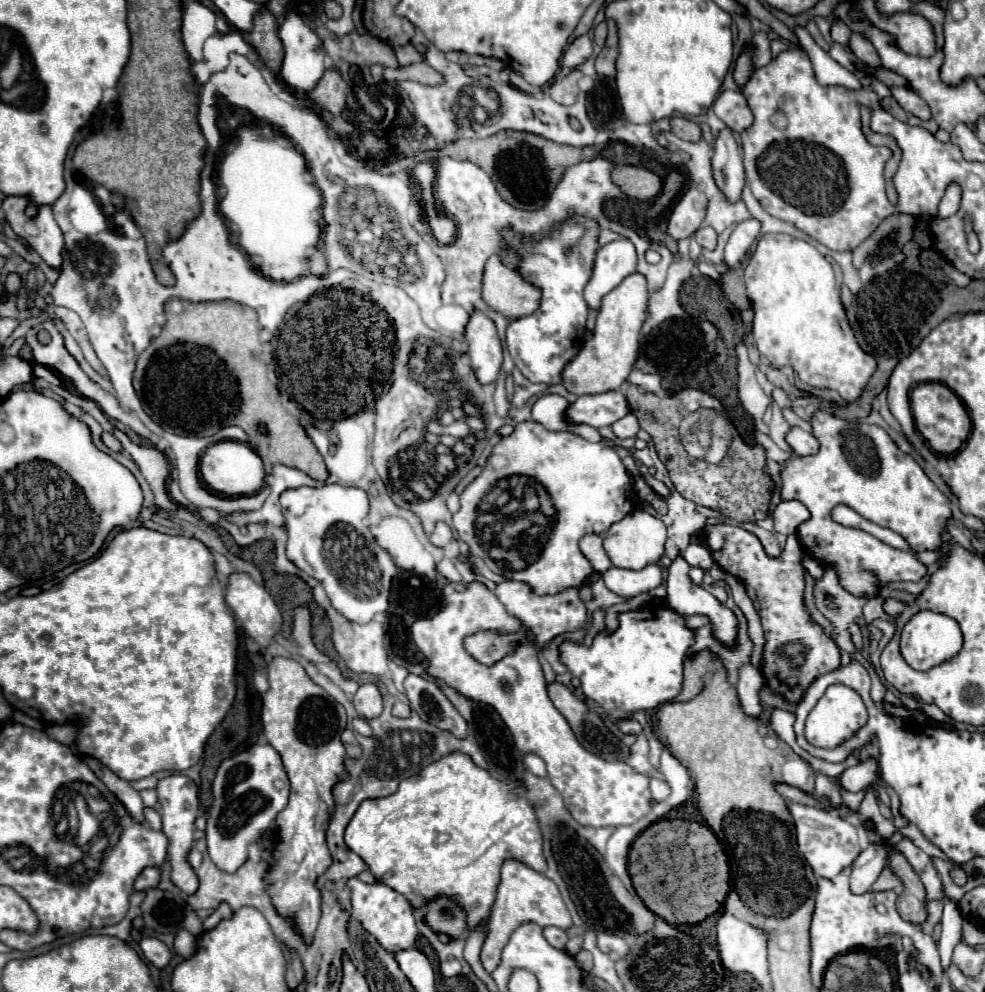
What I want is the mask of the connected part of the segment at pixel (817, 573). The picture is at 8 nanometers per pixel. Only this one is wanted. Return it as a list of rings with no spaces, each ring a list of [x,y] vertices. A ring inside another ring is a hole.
[[[812,558],[802,560],[802,566],[804,566],[804,570],[806,570],[814,580],[820,580],[820,578],[822,578],[822,574],[824,574],[824,568],[822,568],[818,562],[814,562]]]

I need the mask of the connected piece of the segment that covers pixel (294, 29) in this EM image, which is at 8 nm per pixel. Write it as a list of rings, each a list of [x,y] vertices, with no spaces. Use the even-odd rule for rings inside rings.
[[[288,10],[288,14],[286,14],[278,32],[280,32],[282,44],[284,44],[284,52],[286,52],[282,68],[280,68],[280,78],[292,90],[308,94],[318,84],[322,74],[326,72],[326,64],[324,64],[326,54],[324,54],[324,48],[322,48],[322,40],[314,34],[314,30],[310,26],[310,20],[302,18],[296,10]]]

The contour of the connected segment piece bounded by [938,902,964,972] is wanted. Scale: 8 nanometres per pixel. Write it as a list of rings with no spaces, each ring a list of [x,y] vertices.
[[[946,902],[944,912],[942,912],[942,936],[938,942],[940,964],[942,964],[944,972],[950,966],[950,956],[952,956],[954,946],[962,940],[962,922],[964,922],[964,918],[960,918],[958,906],[954,902]]]

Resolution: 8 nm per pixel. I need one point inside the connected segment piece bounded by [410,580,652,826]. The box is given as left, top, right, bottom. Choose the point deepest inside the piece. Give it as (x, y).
(598, 793)

